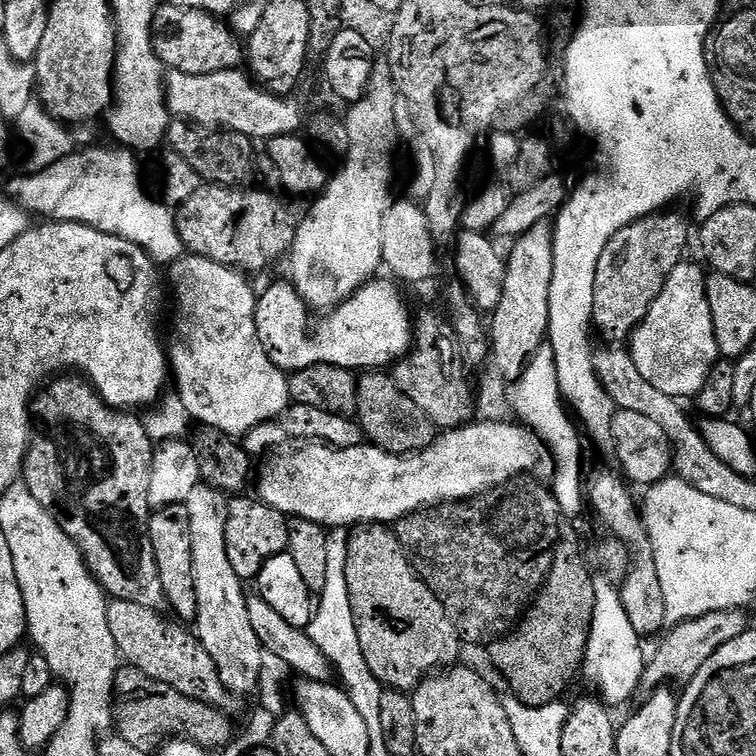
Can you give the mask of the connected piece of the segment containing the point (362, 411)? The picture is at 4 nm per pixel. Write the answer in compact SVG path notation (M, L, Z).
M368 370L357 379L358 386L358 406L356 407L356 416L361 428L364 429L365 437L375 447L392 452L396 456L407 456L414 452L420 452L432 444L438 435L438 429L433 424L430 417L398 386L392 381L391 375L384 370Z

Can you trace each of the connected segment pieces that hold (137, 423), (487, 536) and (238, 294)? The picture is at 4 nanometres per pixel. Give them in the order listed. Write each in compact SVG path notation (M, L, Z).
M79 374L61 375L59 378L53 379L43 390L37 391L30 411L34 427L32 441L28 444L28 453L24 459L22 483L30 490L30 494L34 494L34 498L38 498L38 502L43 508L60 523L67 536L76 543L78 550L84 555L84 565L91 570L92 577L104 587L105 593L111 599L138 602L138 606L159 609L165 603L164 591L162 590L162 578L158 574L158 562L148 533L148 517L150 515L150 501L153 489L152 453L154 451L154 441L146 434L143 419L131 411L112 408L104 401L103 396L92 387L91 383Z
M520 478L514 486L491 488L471 500L437 504L435 508L411 512L396 521L394 531L400 545L415 561L414 567L424 585L436 595L438 602L442 602L461 641L465 645L488 646L508 635L535 600L552 565L552 552L560 538L561 527L558 502L551 491L547 487L539 488L532 478Z
M185 255L183 258L171 265L172 288L176 291L176 325L172 328L172 341L167 341L166 355L170 361L170 372L174 377L174 384L178 387L178 394L182 402L186 402L186 410L190 410L193 421L199 422L205 428L216 428L219 432L224 432L233 438L243 437L244 433L249 432L254 426L258 426L267 420L274 420L284 412L288 411L290 401L288 399L288 376L266 354L262 342L258 338L258 326L256 325L256 305L258 303L257 289L252 289L248 285L249 277L243 271L235 267L228 267L224 264L211 260L208 257Z

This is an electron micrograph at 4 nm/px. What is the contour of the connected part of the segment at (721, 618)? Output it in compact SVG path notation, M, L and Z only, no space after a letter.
M726 610L706 614L702 618L694 618L675 625L671 629L672 633L669 631L663 637L665 640L659 641L658 654L654 654L654 658L645 663L642 677L643 687L645 689L648 687L648 690L660 690L671 685L668 684L671 680L681 680L681 682L691 680L692 676L698 674L698 670L702 670L704 663L718 649L726 646L726 642L738 638L749 627L748 620L744 615L745 613L740 610Z

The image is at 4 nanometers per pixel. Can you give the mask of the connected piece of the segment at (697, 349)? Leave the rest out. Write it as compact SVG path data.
M681 262L666 278L662 294L630 338L630 355L638 374L662 390L662 394L685 398L699 397L712 367L721 359L718 342L714 338L714 322L710 318L710 302L706 298L706 272L696 264Z

